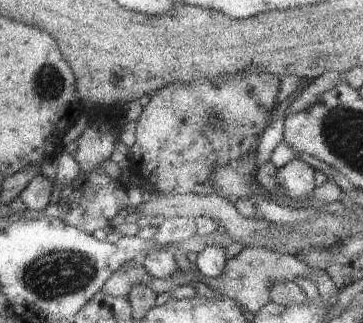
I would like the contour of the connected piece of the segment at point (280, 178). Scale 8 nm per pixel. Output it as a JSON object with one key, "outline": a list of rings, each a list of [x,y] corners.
{"outline":[[[300,158],[291,159],[287,164],[277,168],[275,173],[275,182],[284,189],[288,195],[288,201],[296,204],[296,198],[302,199],[305,204],[306,195],[313,195],[314,182],[312,176],[313,170],[306,162]]]}

